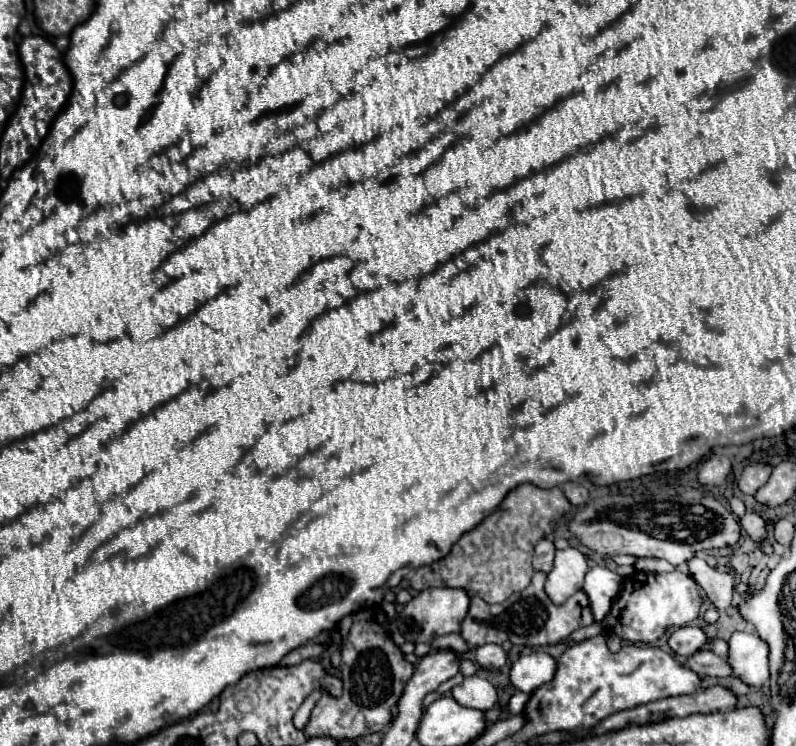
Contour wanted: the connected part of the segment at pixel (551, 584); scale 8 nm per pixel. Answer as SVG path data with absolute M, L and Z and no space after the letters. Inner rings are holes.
M567 546L563 550L555 550L553 570L547 574L545 582L549 598L555 604L563 604L571 594L575 594L575 590L583 588L583 578L587 570L587 560L577 548Z

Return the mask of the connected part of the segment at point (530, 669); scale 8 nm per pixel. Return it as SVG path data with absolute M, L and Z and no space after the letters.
M531 652L519 656L511 668L511 684L527 694L533 694L541 684L551 680L555 674L555 658L545 652Z

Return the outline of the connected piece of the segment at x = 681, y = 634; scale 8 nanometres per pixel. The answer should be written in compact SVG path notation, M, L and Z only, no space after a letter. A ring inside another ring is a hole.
M683 626L669 636L669 646L675 650L675 654L685 658L701 650L705 644L707 644L707 636L697 626Z

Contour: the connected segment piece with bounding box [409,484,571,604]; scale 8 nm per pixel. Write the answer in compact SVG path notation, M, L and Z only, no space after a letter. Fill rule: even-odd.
M519 484L507 494L495 514L485 518L475 530L463 534L445 558L413 570L409 582L415 590L449 586L463 588L471 596L481 596L489 604L503 602L515 594L515 590L523 590L523 586L531 582L535 572L531 566L533 546L551 532L569 508L571 504L557 486L543 490L533 484Z

